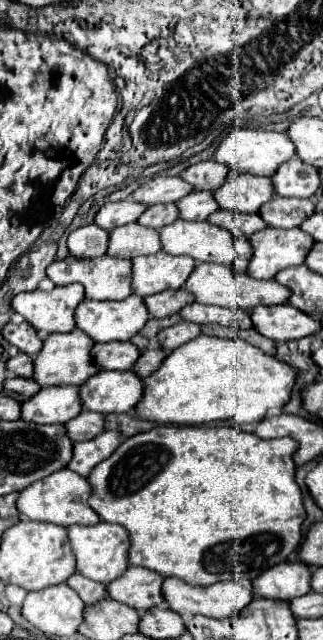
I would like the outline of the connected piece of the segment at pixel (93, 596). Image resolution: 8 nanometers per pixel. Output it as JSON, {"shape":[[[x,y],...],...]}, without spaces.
{"shape":[[[71,574],[65,584],[71,586],[85,604],[95,604],[95,602],[99,602],[99,600],[103,600],[107,596],[107,590],[105,590],[103,584],[93,582],[93,580],[89,580],[89,578],[81,576],[81,574]]]}

